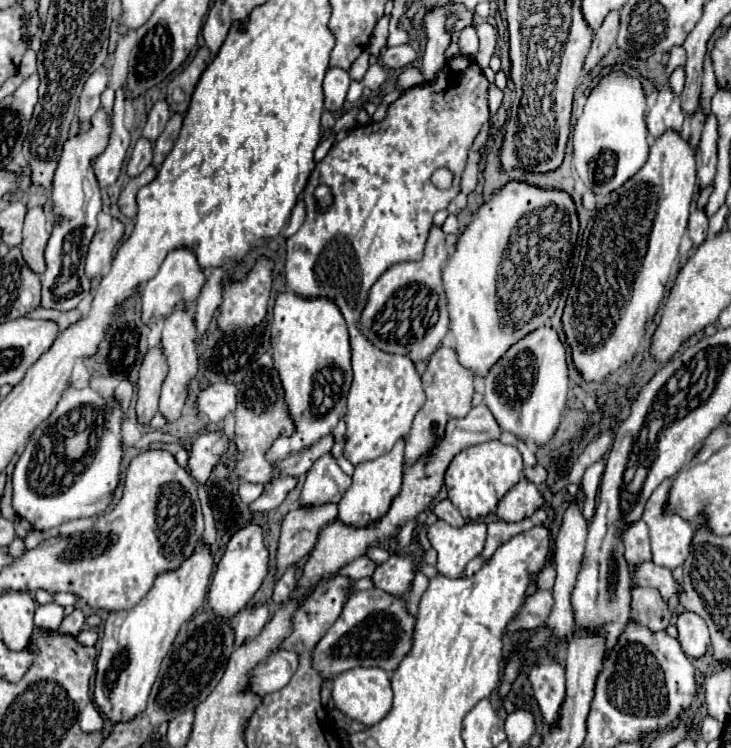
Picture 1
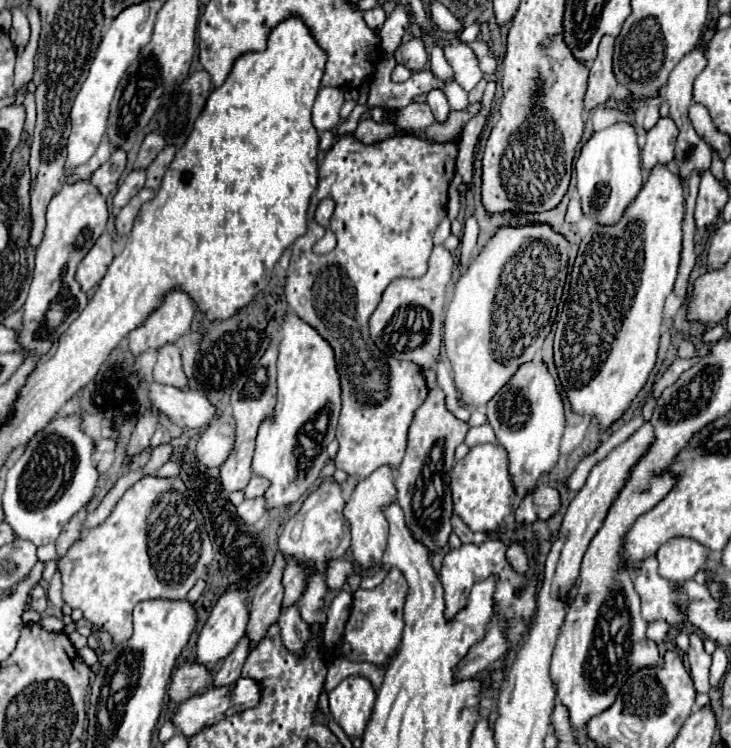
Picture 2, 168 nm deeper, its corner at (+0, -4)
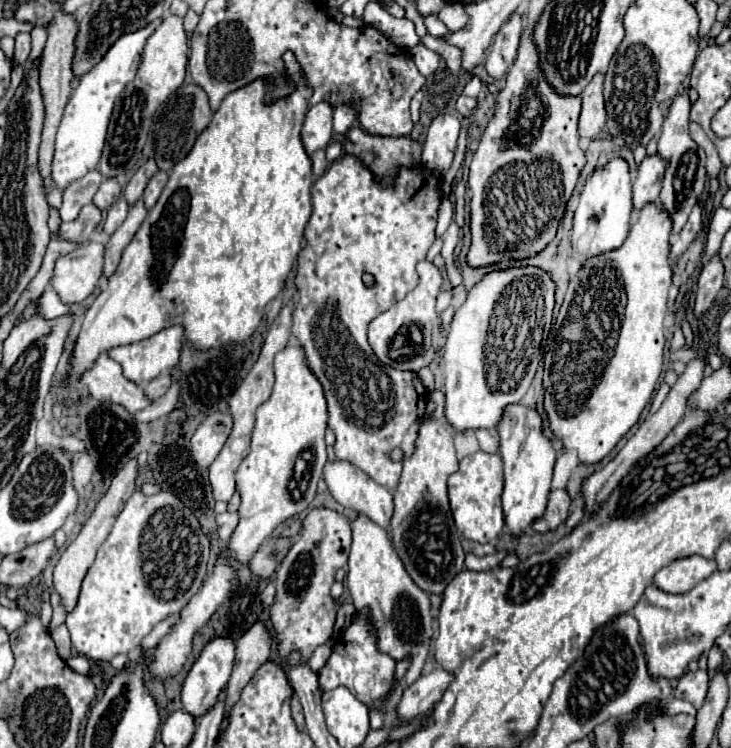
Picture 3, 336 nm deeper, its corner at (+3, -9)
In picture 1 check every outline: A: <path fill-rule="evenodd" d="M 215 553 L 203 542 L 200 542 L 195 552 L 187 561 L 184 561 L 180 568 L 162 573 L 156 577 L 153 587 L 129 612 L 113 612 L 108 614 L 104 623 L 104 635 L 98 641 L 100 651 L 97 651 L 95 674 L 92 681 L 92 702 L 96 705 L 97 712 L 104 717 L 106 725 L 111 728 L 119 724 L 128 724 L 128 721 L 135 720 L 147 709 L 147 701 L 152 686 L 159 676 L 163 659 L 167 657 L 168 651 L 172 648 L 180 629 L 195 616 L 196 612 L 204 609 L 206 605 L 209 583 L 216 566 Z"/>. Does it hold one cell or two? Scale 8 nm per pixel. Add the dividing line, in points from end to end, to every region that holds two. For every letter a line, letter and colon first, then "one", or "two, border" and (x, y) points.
A: one

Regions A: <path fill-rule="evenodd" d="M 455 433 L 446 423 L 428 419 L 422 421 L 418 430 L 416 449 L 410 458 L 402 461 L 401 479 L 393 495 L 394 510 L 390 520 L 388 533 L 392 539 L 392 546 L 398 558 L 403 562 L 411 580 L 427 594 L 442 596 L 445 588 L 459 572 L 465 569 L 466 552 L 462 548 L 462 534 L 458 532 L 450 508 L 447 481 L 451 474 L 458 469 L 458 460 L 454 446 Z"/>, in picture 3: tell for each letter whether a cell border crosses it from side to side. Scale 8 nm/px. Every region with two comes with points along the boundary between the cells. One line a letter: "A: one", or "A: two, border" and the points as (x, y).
A: one

